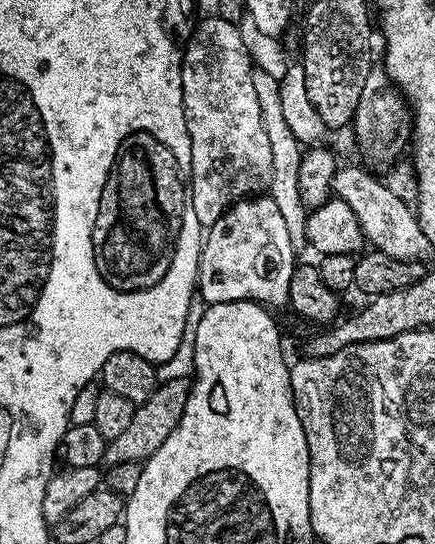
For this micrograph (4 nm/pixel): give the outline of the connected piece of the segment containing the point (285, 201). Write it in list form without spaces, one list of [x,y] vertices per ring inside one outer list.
[[[259,67],[253,69],[252,79],[254,80],[255,95],[258,96],[263,127],[266,128],[266,134],[270,140],[272,183],[269,188],[269,195],[273,198],[276,206],[279,207],[279,211],[282,212],[283,219],[291,226],[289,234],[291,235],[292,249],[294,254],[299,255],[302,250],[305,251],[308,248],[305,231],[309,222],[307,206],[303,204],[302,197],[298,195],[299,163],[301,162],[303,147],[291,135],[291,127],[284,122],[283,106],[280,104],[280,81]]]

